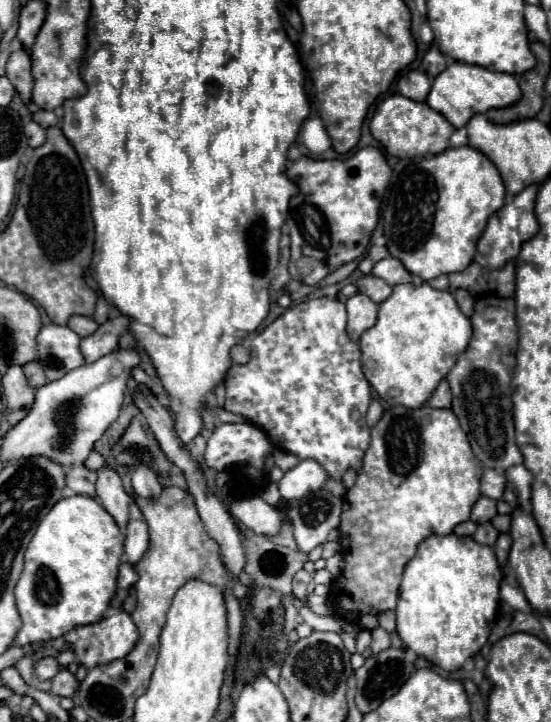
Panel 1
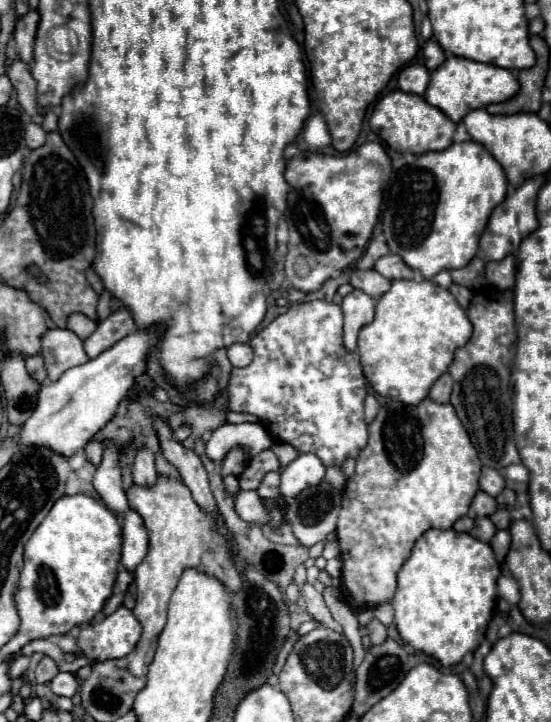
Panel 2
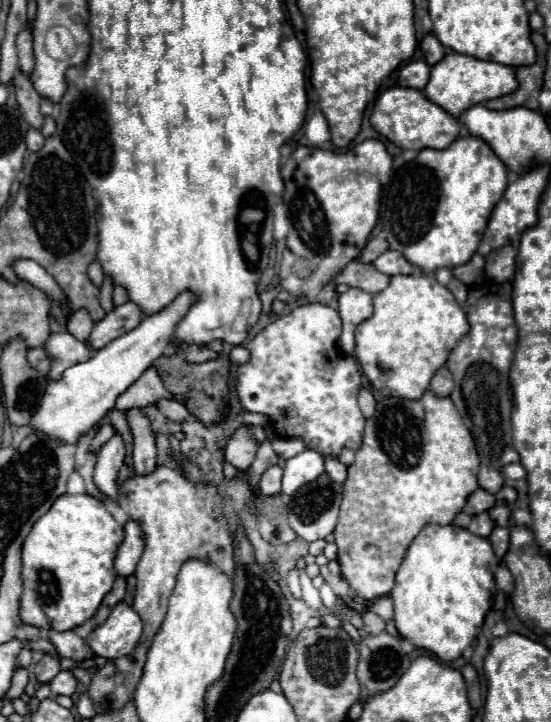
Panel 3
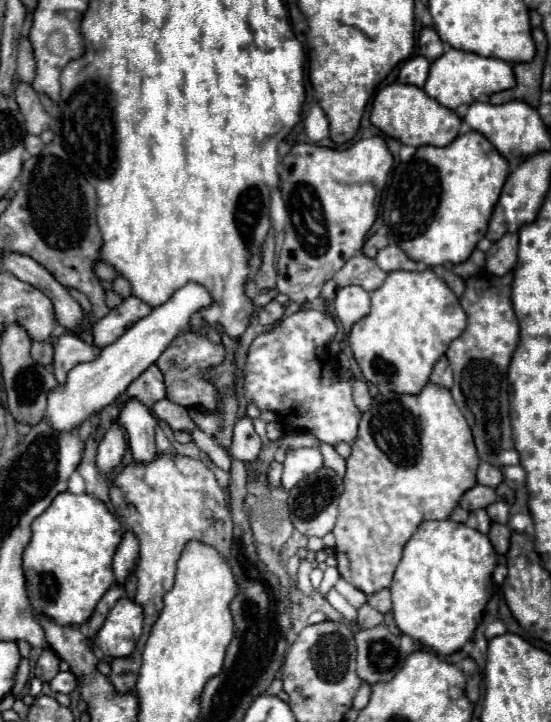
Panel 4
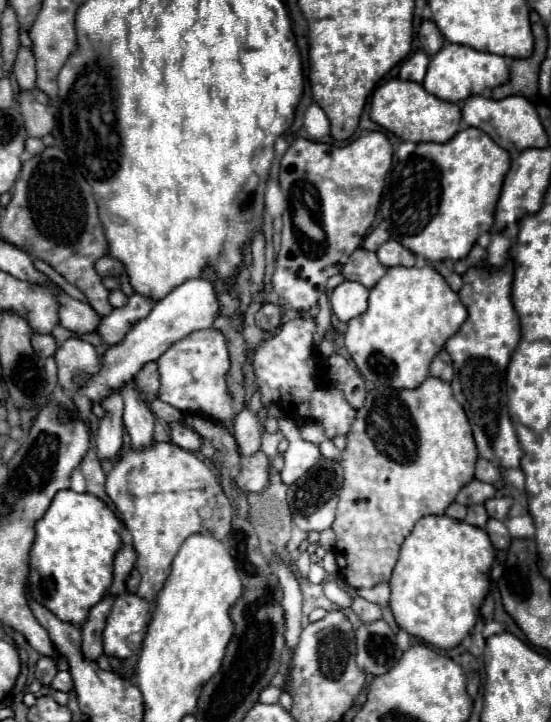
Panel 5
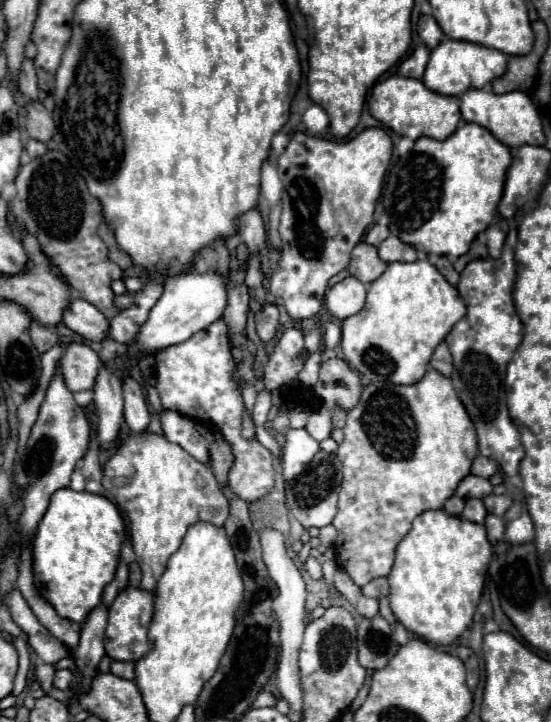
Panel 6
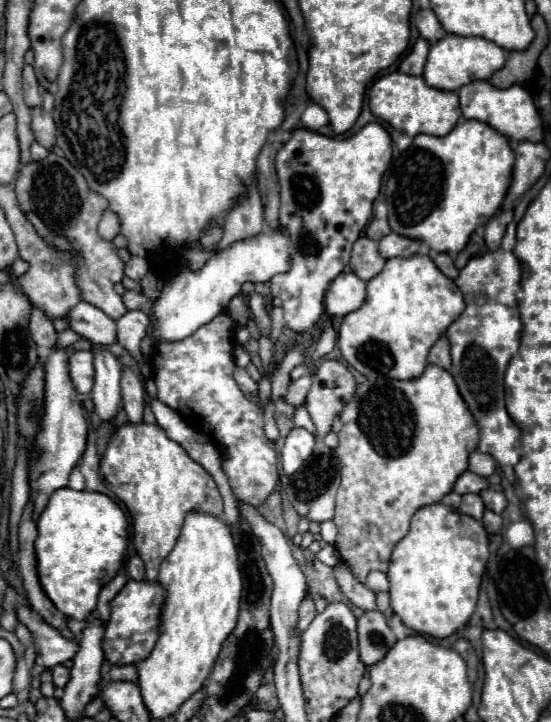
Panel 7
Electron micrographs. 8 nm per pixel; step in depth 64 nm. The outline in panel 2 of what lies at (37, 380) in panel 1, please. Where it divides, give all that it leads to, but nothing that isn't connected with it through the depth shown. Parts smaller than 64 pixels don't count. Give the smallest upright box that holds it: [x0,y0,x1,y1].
[26,354,46,382]

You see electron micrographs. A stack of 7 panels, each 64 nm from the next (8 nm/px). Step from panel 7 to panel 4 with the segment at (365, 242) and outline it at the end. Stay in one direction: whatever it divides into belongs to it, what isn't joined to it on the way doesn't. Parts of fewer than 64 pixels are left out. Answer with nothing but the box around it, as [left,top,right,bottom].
[330,252,386,292]

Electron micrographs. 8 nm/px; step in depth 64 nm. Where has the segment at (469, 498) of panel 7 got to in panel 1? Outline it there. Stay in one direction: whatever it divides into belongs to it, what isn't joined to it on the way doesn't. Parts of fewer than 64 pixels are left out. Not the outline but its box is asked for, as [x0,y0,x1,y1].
[474,522,498,546]

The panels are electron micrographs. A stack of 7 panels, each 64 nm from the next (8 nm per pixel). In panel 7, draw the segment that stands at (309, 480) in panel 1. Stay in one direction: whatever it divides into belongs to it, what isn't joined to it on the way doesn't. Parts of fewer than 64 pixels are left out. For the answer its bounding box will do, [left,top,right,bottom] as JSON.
[280,428,314,476]

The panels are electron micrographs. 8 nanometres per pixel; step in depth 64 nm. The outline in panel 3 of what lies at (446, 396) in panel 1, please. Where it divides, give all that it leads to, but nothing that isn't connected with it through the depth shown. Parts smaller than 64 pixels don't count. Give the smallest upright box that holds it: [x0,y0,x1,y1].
[430,366,454,396]

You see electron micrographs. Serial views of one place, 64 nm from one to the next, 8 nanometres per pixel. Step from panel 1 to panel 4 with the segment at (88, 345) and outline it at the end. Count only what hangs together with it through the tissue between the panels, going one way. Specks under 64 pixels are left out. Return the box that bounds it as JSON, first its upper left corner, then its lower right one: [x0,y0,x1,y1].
[92,296,152,348]

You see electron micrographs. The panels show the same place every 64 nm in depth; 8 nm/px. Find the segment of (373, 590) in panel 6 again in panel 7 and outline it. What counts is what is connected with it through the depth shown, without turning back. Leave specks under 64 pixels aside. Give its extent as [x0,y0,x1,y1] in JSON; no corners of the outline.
[366,570,388,592]

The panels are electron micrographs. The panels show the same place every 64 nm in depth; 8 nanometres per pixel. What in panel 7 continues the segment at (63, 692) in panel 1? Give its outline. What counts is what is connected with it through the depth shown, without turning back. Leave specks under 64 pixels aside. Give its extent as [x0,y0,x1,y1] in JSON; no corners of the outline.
[52,664,70,688]

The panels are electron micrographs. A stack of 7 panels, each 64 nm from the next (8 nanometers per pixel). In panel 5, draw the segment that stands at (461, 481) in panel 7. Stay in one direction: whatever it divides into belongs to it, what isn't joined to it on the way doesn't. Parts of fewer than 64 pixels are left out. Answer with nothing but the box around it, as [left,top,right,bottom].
[456,480,494,506]

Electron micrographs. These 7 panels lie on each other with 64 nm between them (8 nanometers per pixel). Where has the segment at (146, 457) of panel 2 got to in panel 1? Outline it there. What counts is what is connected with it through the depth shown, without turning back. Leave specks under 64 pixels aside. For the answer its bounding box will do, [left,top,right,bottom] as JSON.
[132,466,162,498]

